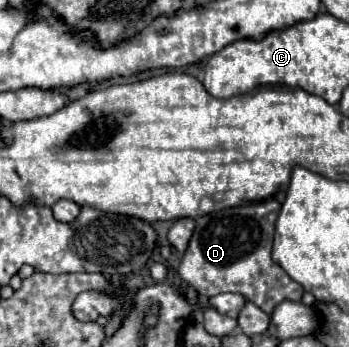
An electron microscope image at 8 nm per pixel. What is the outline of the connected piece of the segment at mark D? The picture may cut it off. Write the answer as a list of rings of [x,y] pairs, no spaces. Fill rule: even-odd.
[[[265,199],[199,217],[189,247],[179,265],[181,291],[191,285],[201,297],[213,297],[227,291],[241,293],[247,301],[259,305],[269,315],[285,299],[301,301],[303,287],[287,277],[287,273],[271,259],[275,219],[279,209],[279,201]]]

